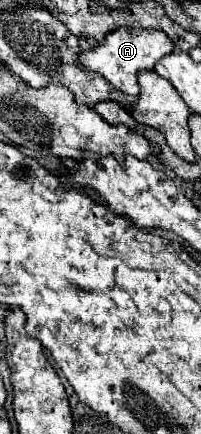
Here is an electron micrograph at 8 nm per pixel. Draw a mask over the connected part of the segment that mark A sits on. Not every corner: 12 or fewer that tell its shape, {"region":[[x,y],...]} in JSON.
{"region":[[119,28],[79,62],[119,92],[173,52],[161,30]]}

